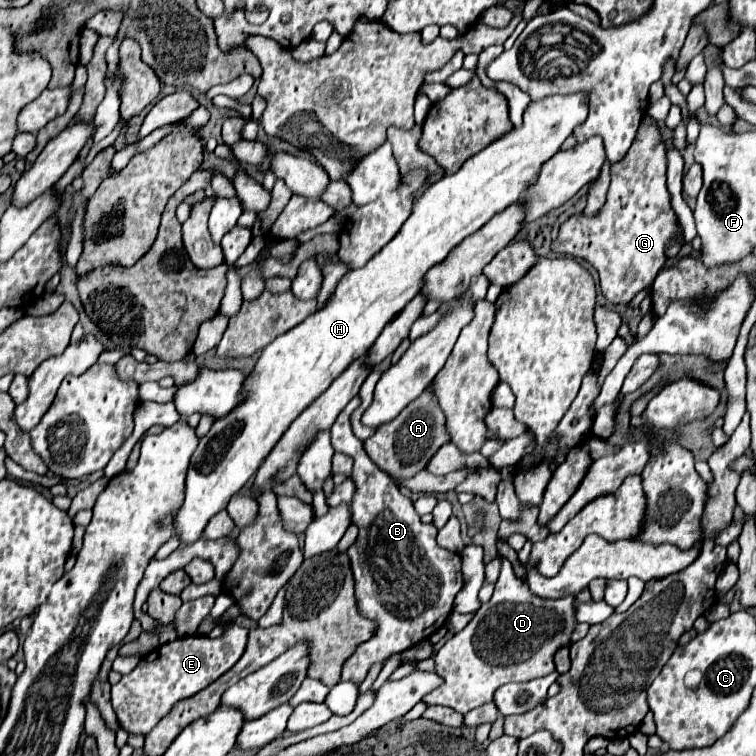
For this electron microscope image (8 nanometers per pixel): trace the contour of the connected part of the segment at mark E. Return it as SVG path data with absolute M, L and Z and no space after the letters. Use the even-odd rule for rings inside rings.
M231 625L217 639L193 635L169 643L169 655L161 655L159 649L147 653L139 665L129 675L123 675L123 679L111 689L111 701L119 725L129 733L149 733L165 715L171 713L175 703L193 697L241 659L247 645L247 633L249 629Z

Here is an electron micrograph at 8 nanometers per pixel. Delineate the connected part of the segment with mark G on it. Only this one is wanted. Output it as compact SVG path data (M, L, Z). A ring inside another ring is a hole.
M645 115L637 141L619 163L611 165L611 185L603 209L595 217L573 215L561 229L551 249L561 255L581 257L599 273L605 299L613 305L629 303L639 291L653 283L665 265L665 245L679 233L679 221L671 209L667 191L667 149L657 123Z

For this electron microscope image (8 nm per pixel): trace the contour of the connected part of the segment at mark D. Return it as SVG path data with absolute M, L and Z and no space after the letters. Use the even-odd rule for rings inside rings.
M501 557L501 573L495 583L495 593L493 597L481 605L481 609L473 615L469 625L455 633L433 657L435 659L435 673L443 679L443 683L431 691L429 695L423 697L425 705L443 705L451 707L453 711L459 711L465 715L467 711L481 707L489 701L493 701L493 693L497 687L517 681L531 681L537 677L545 677L555 671L553 655L561 645L569 643L569 637L575 629L575 597L561 597L561 599L541 599L531 589L527 583L515 577L511 563Z

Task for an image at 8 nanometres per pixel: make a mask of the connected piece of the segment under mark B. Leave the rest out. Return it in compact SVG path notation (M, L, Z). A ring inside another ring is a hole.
M353 397L331 427L333 449L353 457L351 481L355 483L355 499L351 501L351 513L353 523L359 527L359 537L347 553L351 557L351 569L355 575L359 613L379 623L379 629L371 637L371 641L359 645L351 659L347 659L347 663L343 665L341 679L353 683L361 683L373 663L383 661L389 655L407 651L433 635L425 633L429 627L435 625L435 631L441 629L453 611L455 595L463 587L459 553L451 553L437 545L435 525L421 523L411 499L401 495L391 477L375 463L371 463L363 443L355 437L349 415L359 405L361 399ZM401 569L409 575L397 575L397 571Z

